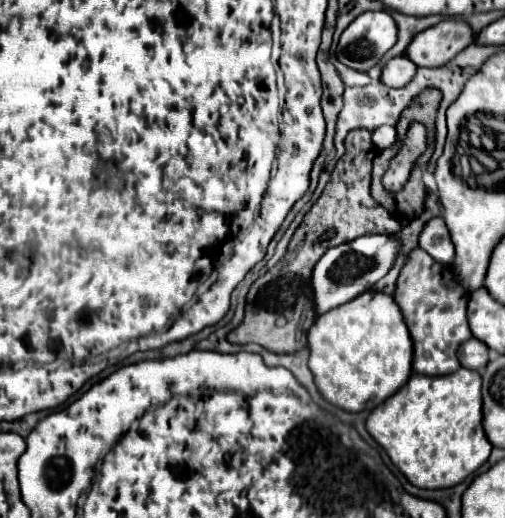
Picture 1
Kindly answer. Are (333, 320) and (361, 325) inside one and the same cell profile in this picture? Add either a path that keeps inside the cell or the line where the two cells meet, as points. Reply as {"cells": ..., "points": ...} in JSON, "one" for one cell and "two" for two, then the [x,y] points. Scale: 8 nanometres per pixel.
{"cells":"one","points":[[347,327]]}

